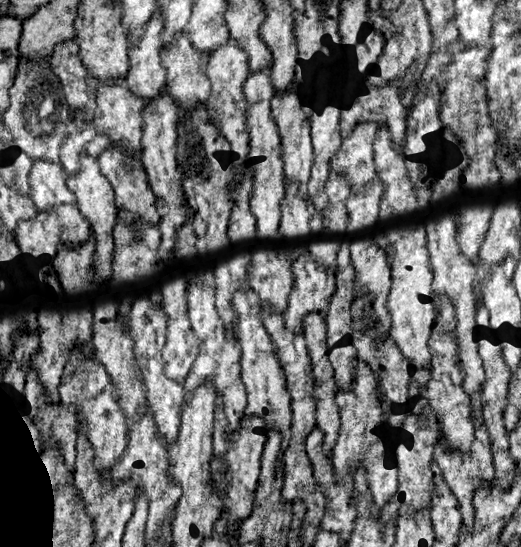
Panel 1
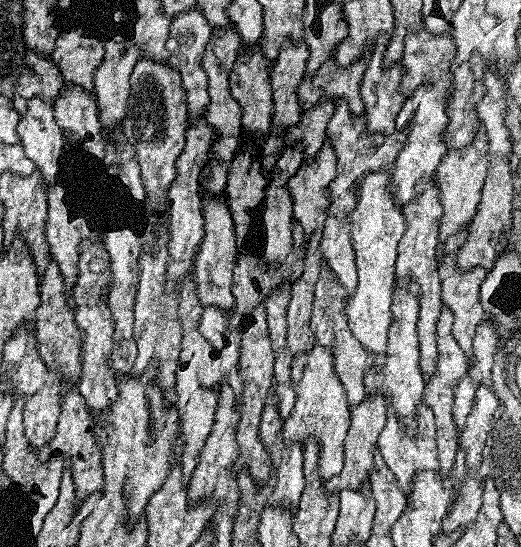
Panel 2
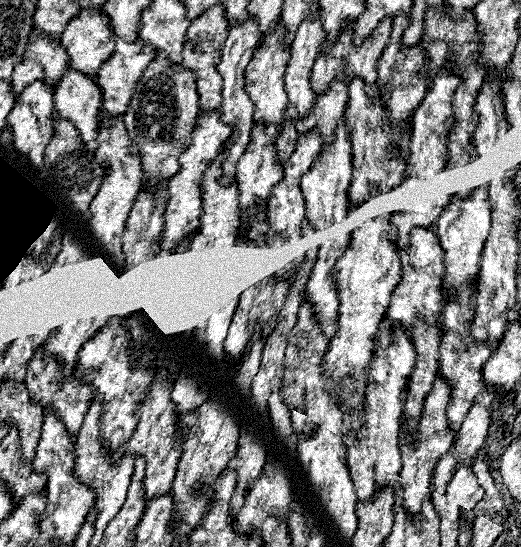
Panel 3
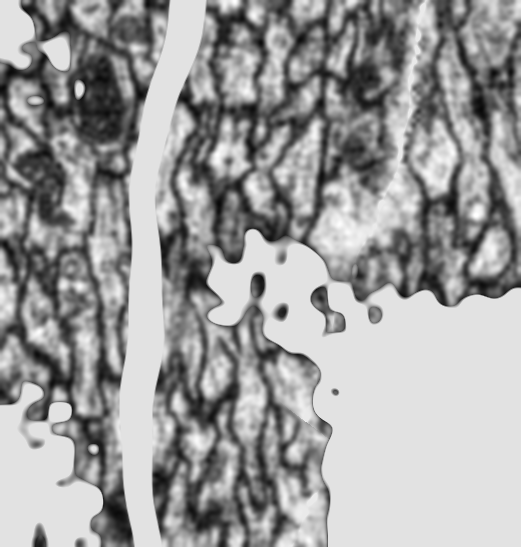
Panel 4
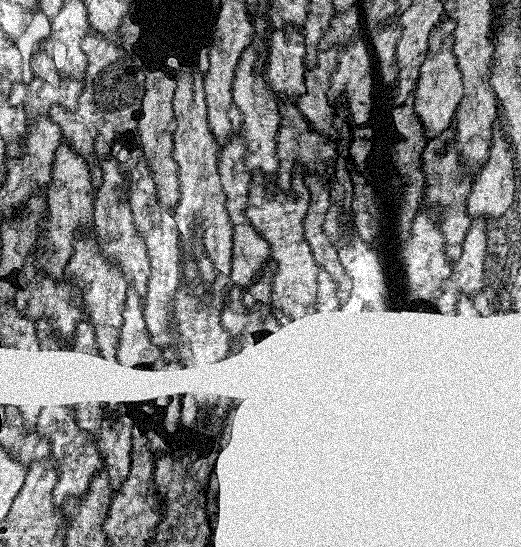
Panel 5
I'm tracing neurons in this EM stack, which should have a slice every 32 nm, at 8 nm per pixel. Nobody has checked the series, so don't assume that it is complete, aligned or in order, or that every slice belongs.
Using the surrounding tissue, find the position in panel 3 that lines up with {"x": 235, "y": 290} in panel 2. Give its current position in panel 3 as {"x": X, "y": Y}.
{"x": 229, "y": 345}

